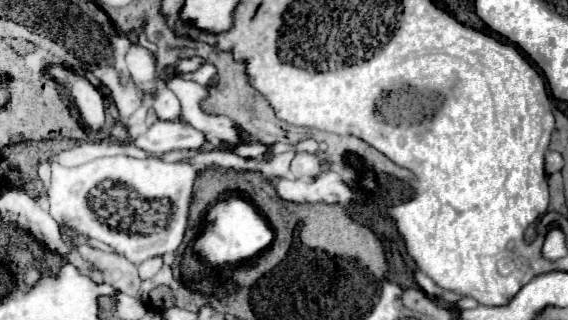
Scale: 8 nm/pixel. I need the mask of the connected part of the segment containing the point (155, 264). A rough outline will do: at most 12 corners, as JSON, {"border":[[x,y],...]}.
{"border":[[150,258],[138,268],[142,280],[162,268],[162,258]]}

